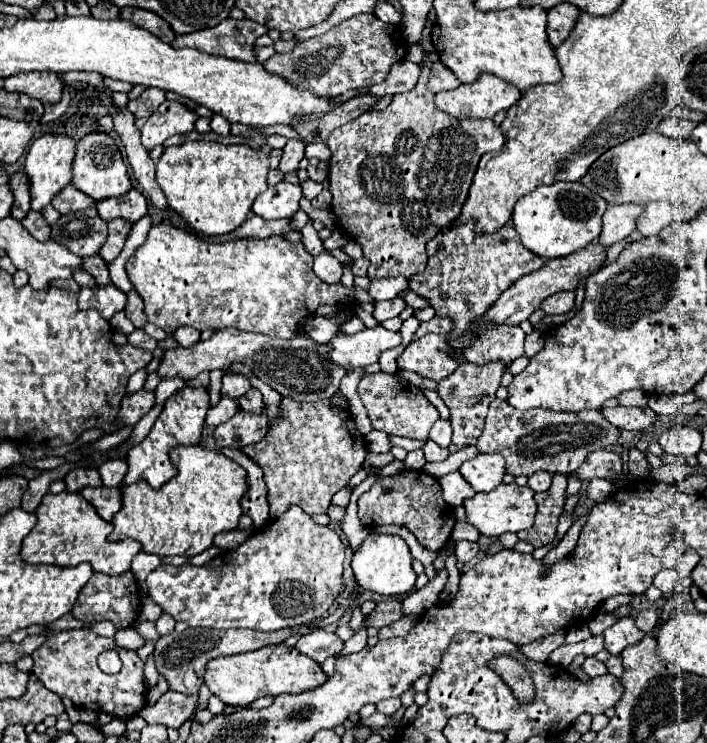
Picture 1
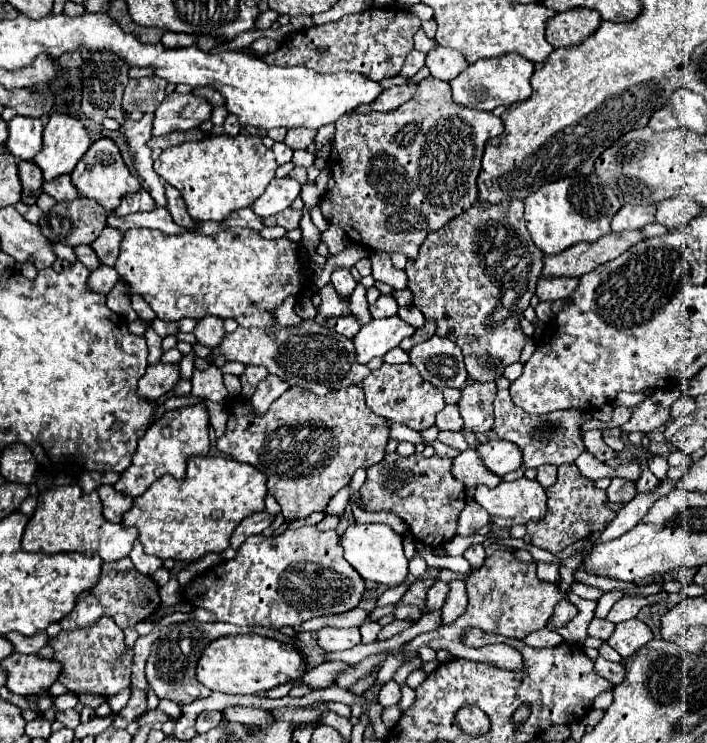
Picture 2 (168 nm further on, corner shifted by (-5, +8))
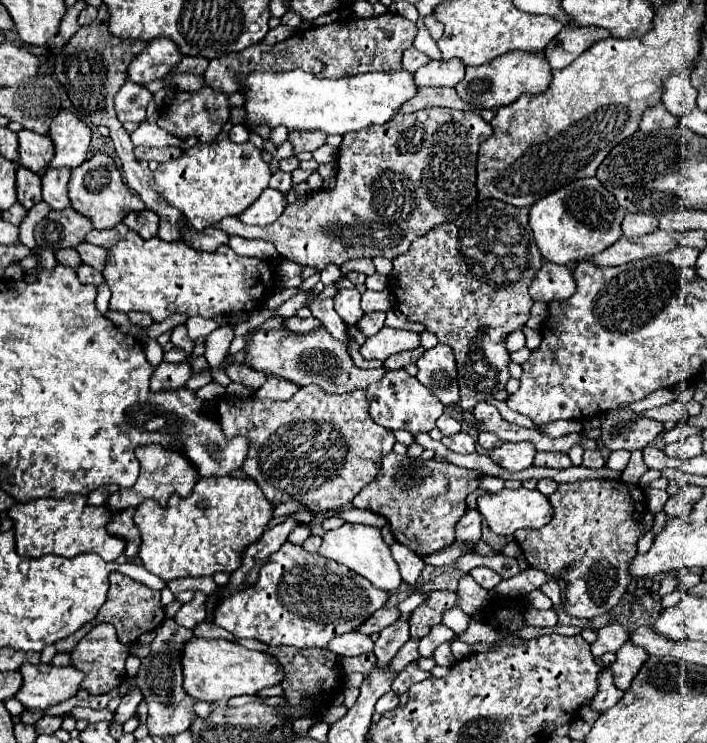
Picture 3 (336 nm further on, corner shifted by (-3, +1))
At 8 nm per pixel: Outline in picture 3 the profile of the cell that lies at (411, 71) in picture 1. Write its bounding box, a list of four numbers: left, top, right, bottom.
[403,47,431,73]

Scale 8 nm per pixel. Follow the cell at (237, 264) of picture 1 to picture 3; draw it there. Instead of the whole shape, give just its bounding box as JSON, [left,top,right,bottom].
[101,231,275,323]

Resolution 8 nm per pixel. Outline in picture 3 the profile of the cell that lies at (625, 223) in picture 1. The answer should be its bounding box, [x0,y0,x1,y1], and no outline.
[623,213,657,237]

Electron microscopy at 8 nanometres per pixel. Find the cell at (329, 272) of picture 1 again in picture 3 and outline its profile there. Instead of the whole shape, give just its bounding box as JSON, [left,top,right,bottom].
[335,289,363,325]

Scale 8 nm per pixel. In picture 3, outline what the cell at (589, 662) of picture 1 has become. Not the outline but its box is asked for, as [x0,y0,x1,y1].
[589,669,623,713]

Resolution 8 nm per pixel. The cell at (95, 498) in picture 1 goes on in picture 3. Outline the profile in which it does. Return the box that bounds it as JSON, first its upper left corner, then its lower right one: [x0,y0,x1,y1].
[107,509,141,557]

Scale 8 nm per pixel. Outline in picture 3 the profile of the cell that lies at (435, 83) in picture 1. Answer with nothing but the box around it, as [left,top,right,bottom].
[415,59,465,87]

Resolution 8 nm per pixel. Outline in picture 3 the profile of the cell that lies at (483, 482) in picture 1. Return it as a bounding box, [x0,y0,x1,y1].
[491,441,537,471]

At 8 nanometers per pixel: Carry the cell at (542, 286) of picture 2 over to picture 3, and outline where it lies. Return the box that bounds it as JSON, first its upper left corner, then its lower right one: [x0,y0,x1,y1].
[529,263,575,301]

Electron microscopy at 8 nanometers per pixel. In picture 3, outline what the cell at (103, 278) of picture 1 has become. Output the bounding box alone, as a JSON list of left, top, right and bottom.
[55,247,81,269]

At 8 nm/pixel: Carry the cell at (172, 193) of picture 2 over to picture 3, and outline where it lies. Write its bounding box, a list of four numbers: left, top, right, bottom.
[183,227,229,251]

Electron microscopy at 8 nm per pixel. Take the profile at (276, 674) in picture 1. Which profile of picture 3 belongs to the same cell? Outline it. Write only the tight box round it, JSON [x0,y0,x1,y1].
[183,639,283,701]

